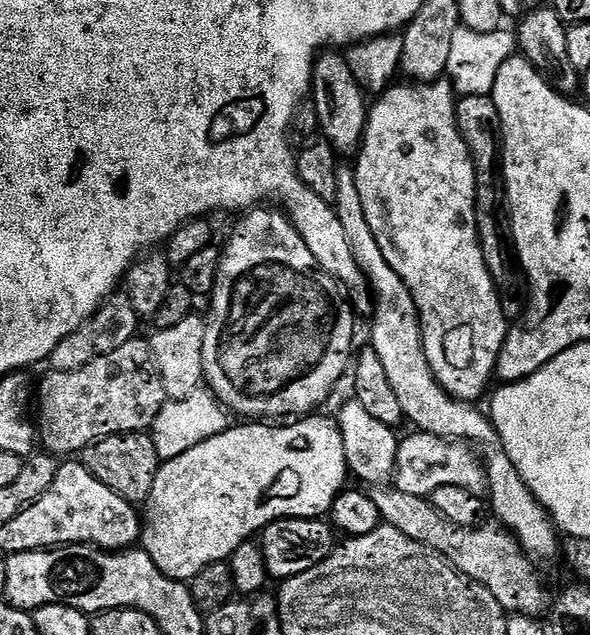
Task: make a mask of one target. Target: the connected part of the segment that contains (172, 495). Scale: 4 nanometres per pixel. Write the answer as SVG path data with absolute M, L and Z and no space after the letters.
M312 413L299 421L292 421L289 427L284 425L269 425L264 421L248 421L245 427L229 426L228 430L202 441L202 445L194 445L194 449L186 449L182 457L174 457L161 462L158 469L158 477L154 477L154 489L150 489L150 497L142 507L142 530L140 543L142 550L148 554L150 561L166 573L166 577L181 581L190 581L206 565L225 562L238 549L238 545L249 542L253 537L259 536L260 532L276 519L318 519L327 516L332 510L332 503L341 491L345 490L347 479L350 479L348 462L346 461L346 449L342 445L342 433L337 420L323 419L320 413Z

